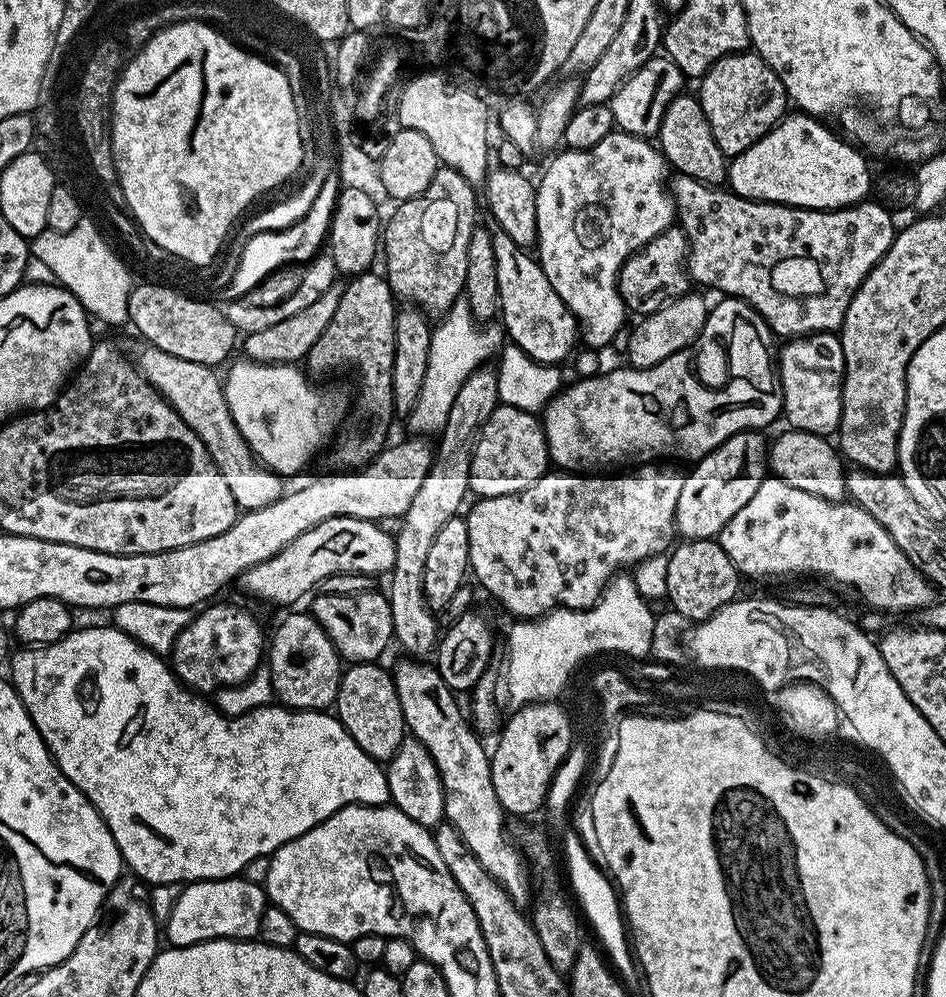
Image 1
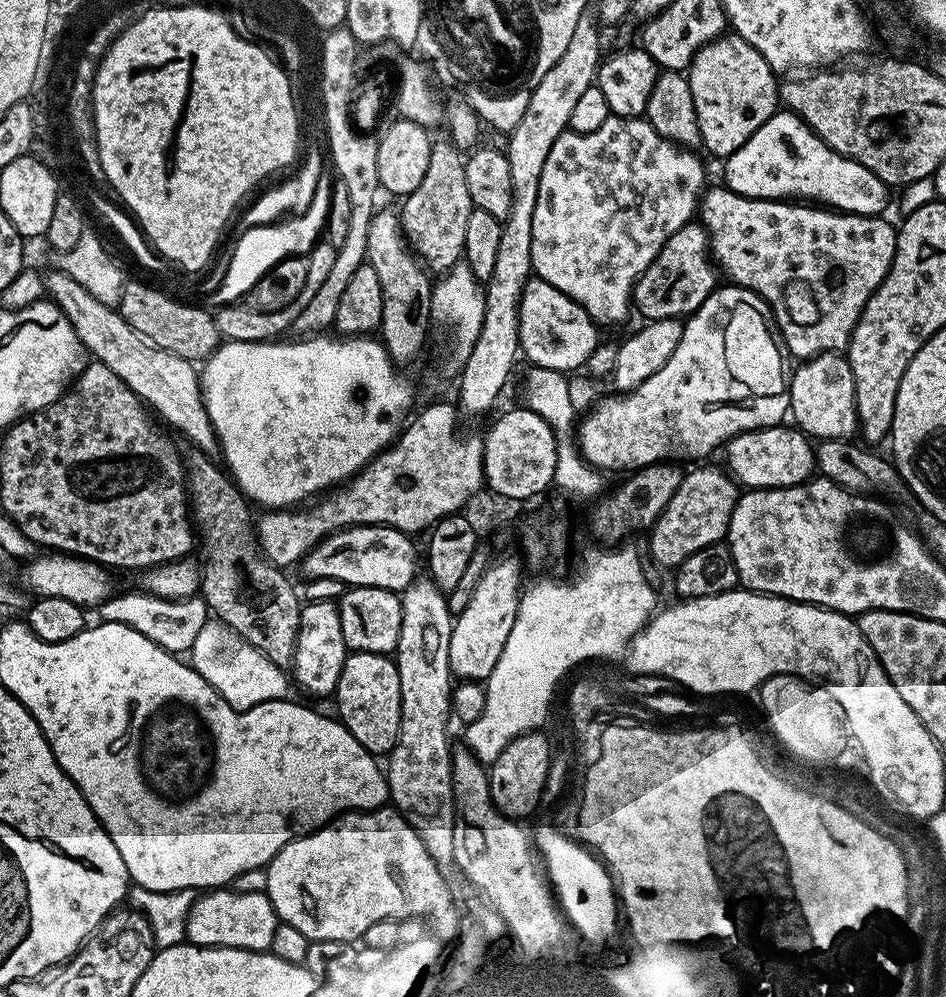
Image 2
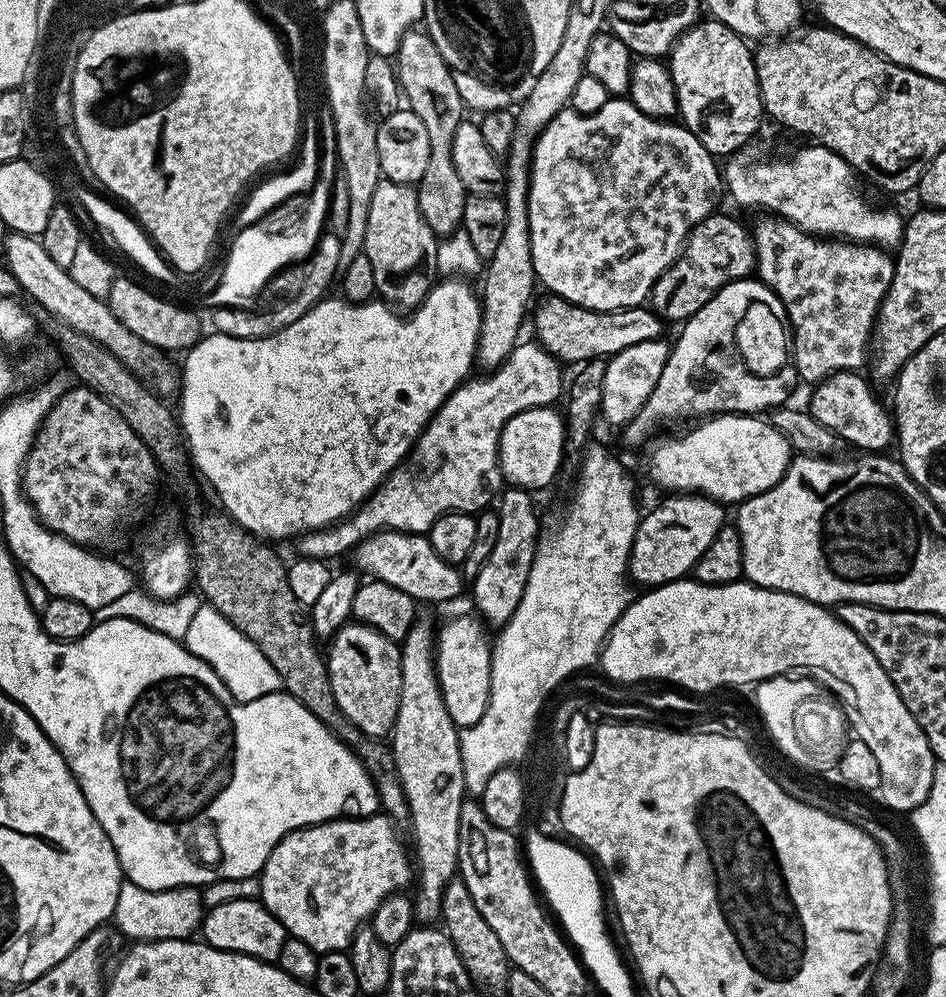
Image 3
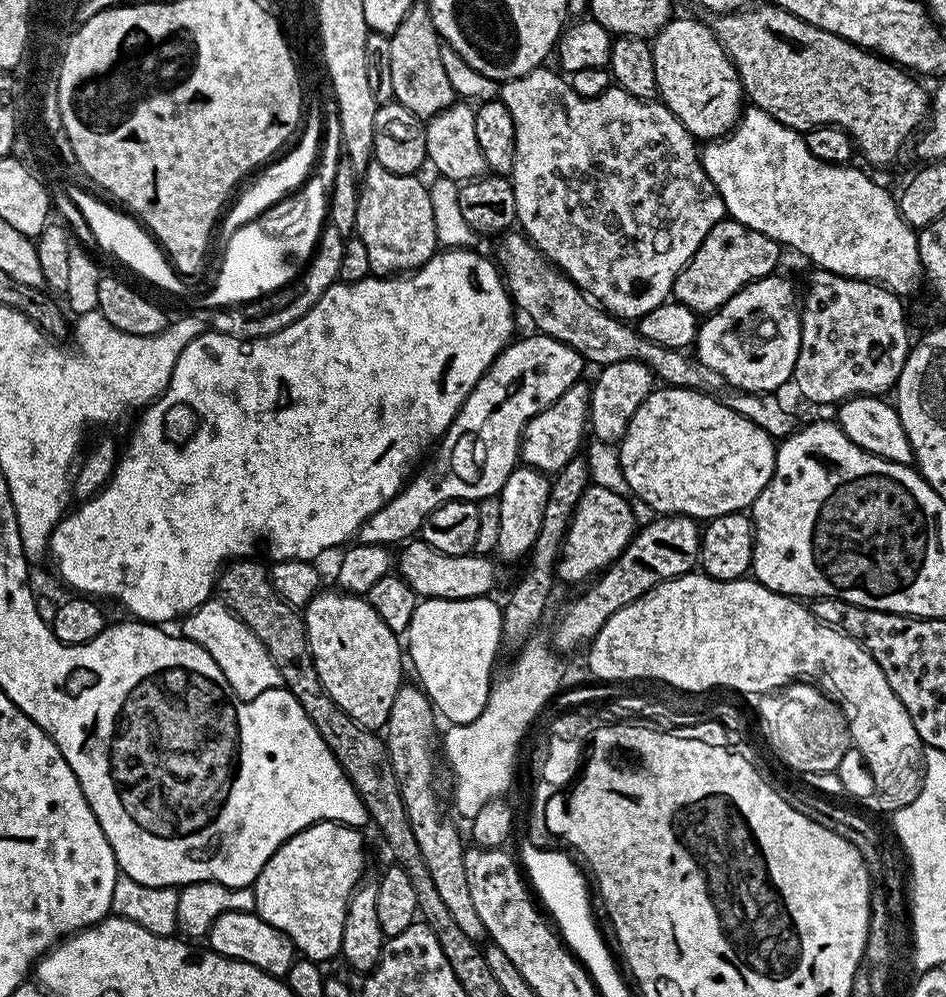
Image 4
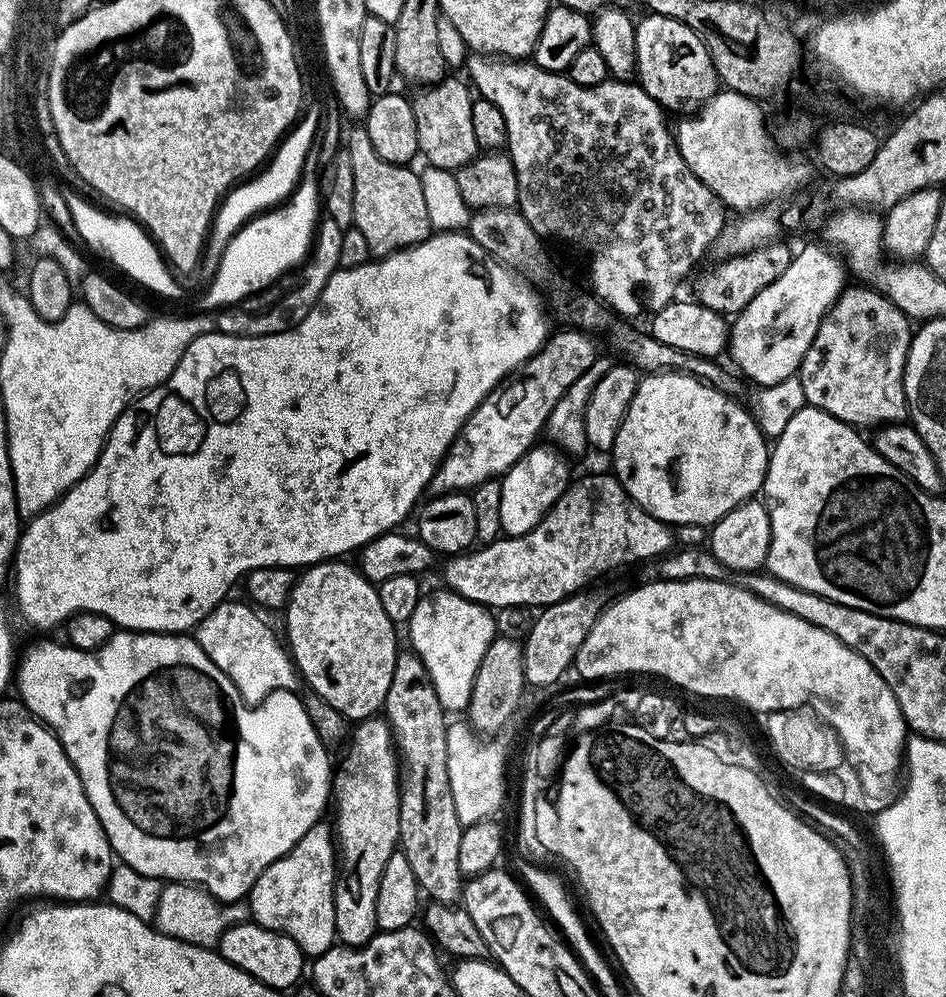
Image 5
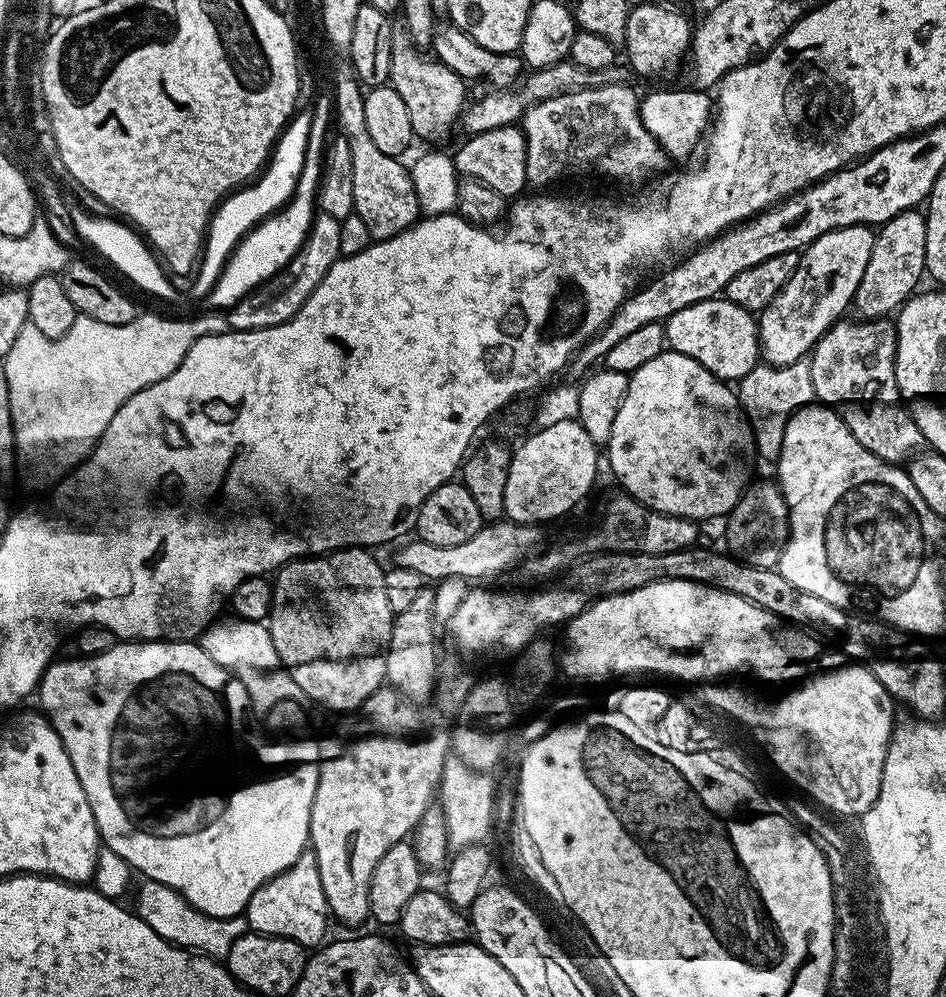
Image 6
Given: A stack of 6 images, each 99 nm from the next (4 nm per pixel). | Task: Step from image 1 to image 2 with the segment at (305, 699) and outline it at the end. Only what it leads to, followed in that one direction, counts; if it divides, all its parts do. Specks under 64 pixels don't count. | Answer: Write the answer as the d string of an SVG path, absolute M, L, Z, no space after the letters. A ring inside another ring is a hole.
M335 599L307 601L300 610L298 638L290 665L290 676L295 686L297 684L302 691L312 696L331 697L338 686L338 678L349 651L346 638L342 638L339 603Z

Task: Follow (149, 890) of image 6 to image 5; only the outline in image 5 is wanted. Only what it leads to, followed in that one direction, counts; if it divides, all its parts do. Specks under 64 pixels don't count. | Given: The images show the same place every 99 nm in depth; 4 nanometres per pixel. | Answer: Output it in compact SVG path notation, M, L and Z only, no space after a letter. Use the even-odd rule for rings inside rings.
M168 882L163 885L161 896L158 898L154 927L156 931L170 938L190 942L199 948L215 949L226 930L249 923L249 920L250 909L247 899L225 902L216 900L199 884Z

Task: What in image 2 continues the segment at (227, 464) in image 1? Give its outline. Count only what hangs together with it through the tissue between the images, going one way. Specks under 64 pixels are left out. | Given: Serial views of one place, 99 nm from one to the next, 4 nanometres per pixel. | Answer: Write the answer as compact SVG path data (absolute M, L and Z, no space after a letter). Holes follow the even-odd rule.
M56 270L48 277L45 275L42 283L52 303L60 307L66 318L70 318L70 326L74 326L74 334L78 334L84 347L99 363L114 370L114 374L118 374L121 382L138 399L143 400L169 429L177 428L192 443L193 449L205 454L217 451L216 432L212 429L204 405L200 374L193 361L182 358L178 354L170 354L170 350L162 350L162 346L138 334L138 330L134 330L134 326L130 326L130 322L126 322L113 305L98 302L98 298L94 298L94 294L86 290L86 286L74 282L70 274Z

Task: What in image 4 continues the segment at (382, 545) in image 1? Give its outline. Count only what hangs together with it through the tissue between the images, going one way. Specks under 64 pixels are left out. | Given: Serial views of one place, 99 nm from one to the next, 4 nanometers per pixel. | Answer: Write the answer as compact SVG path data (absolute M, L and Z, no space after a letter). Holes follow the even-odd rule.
M413 538L403 545L404 553L398 556L398 572L405 582L416 592L417 597L433 600L465 600L488 596L496 584L496 568L489 557L469 554L455 556L442 554L442 550L434 550L427 542Z

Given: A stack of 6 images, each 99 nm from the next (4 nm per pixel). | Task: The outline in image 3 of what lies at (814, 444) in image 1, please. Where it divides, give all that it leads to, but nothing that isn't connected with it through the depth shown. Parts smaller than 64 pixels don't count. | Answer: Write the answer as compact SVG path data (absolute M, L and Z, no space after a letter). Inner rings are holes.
M756 414L709 416L692 426L685 436L662 441L648 456L648 472L658 487L665 488L665 493L703 494L725 506L736 506L741 500L749 500L770 490L770 486L777 484L786 474L788 465L794 459L790 442L786 442L786 438L782 438L782 434L778 434L778 430L774 430L767 419Z

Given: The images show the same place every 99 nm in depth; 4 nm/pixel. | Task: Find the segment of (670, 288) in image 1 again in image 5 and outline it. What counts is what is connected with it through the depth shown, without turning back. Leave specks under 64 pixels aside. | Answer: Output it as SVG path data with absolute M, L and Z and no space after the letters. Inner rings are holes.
M784 242L767 244L765 248L750 250L741 256L729 256L721 259L720 264L713 266L709 272L700 276L696 284L695 299L702 306L723 314L725 317L734 318L743 308L750 306L750 298L758 294L758 290L766 290L770 282L782 278L786 274L786 266L790 266L794 252L788 249Z

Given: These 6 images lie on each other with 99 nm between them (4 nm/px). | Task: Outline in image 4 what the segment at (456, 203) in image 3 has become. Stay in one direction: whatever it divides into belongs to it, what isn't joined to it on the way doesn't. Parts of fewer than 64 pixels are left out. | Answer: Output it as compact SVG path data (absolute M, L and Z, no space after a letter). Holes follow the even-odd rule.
M417 2L414 6L410 6L402 22L398 22L398 30L392 32L388 41L390 42L390 82L394 86L392 94L395 103L406 106L406 110L410 110L419 120L425 122L457 103L458 97L454 86L450 86L450 77L442 67L442 41L434 26L434 18L430 18L427 3Z

